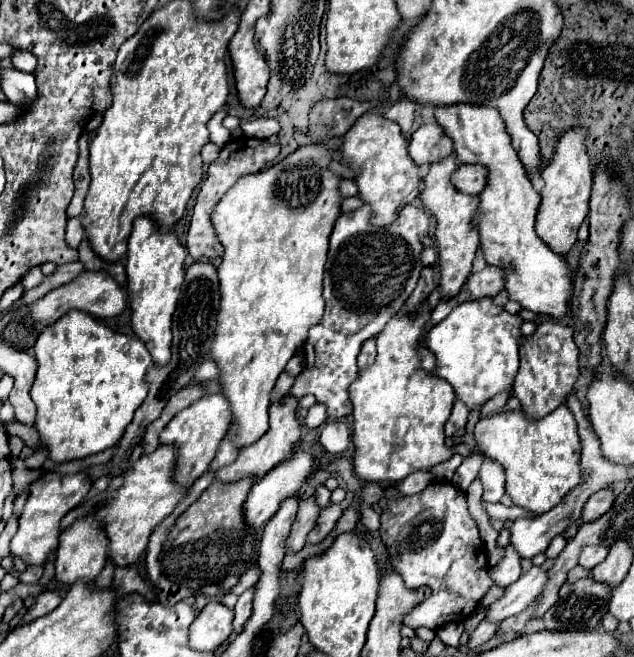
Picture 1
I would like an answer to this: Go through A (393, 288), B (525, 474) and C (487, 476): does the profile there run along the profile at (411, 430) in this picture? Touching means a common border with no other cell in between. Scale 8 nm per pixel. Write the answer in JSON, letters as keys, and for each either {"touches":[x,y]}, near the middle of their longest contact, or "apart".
{"A":{"touches":[349,394]},"B":"apart","C":"apart"}

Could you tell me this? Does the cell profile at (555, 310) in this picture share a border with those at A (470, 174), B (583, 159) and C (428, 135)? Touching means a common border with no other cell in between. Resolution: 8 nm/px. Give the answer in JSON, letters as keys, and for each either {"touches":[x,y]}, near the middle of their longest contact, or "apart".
{"A":{"touches":[487,173]},"B":{"touches":[539,235]},"C":{"touches":[448,135]}}

